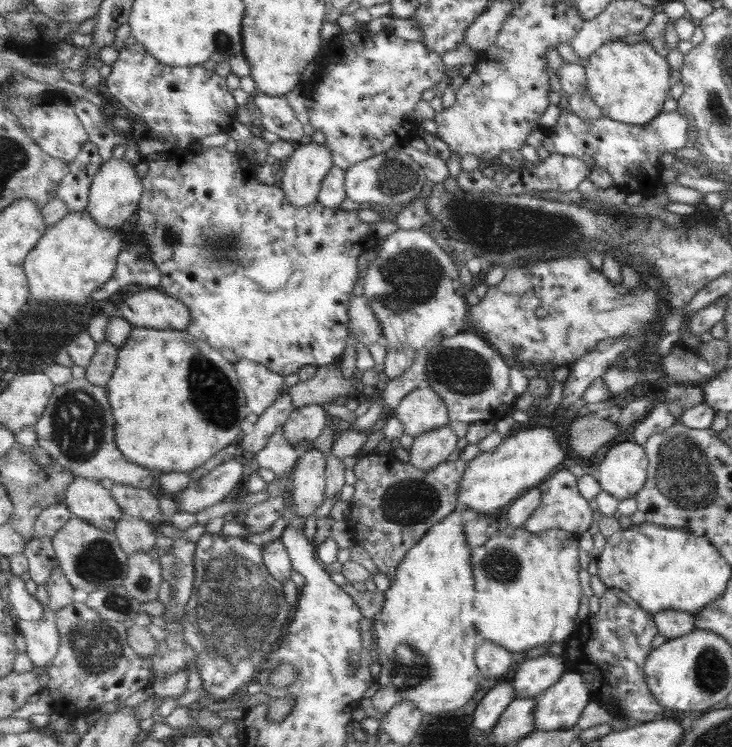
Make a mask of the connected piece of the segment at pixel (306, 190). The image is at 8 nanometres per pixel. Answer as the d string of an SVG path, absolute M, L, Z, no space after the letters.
M324 144L297 145L294 155L290 157L283 167L284 175L282 176L281 187L285 191L287 200L291 201L293 206L309 206L318 200L322 182L330 173L334 165L332 150Z

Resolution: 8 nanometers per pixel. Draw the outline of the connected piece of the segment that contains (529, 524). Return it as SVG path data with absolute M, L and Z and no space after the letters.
M559 470L559 473L551 474L541 488L541 499L533 512L527 517L522 528L528 531L541 532L552 528L560 528L576 536L580 532L585 532L593 520L593 514L587 505L587 501L578 493L576 488L576 478L568 470Z

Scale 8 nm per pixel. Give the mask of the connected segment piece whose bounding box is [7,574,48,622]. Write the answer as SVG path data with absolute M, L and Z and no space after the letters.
M11 574L7 587L9 588L9 602L13 605L19 619L37 622L45 619L48 609L29 592L23 585L19 575Z

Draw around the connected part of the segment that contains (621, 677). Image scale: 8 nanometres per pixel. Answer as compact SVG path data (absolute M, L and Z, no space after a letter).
M606 589L604 595L599 598L599 608L593 616L587 617L589 626L589 638L585 642L577 642L579 656L571 654L571 638L564 642L563 658L566 660L568 670L578 672L584 680L586 687L590 690L591 699L601 701L606 708L614 706L616 716L634 718L639 723L649 722L653 719L665 716L664 708L653 698L644 681L644 658L650 653L651 639L657 634L652 616L643 610L634 600L631 600L619 589Z

